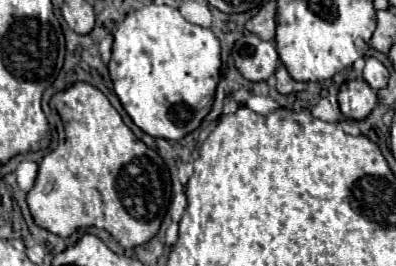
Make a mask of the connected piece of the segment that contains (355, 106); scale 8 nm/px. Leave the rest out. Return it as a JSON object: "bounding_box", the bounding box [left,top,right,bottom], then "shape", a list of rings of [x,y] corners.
{"bounding_box":[339,81,377,119],"shape":[[[347,81],[339,89],[339,107],[346,119],[365,119],[375,103],[377,95],[365,81]]]}

